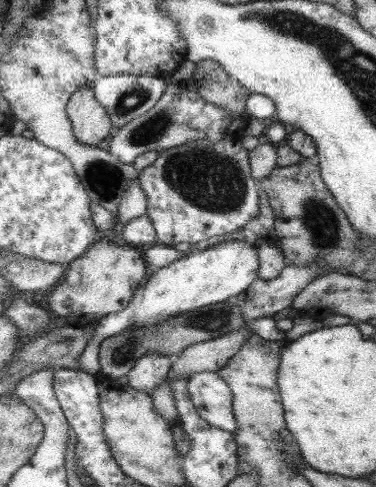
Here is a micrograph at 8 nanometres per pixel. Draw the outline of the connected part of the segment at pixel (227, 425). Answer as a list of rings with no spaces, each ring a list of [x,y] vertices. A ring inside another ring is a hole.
[[[203,371],[188,377],[187,388],[196,411],[214,427],[234,433],[239,429],[234,414],[234,396],[227,380],[215,371]]]

